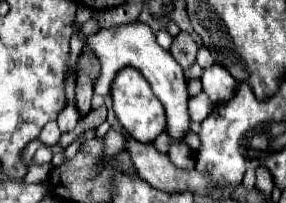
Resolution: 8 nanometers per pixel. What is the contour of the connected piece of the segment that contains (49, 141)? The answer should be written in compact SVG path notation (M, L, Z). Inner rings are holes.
M56 121L44 125L44 129L42 129L40 135L38 135L38 141L40 141L42 145L48 145L48 147L52 147L52 145L56 145L56 143L60 141L60 129L58 129Z

